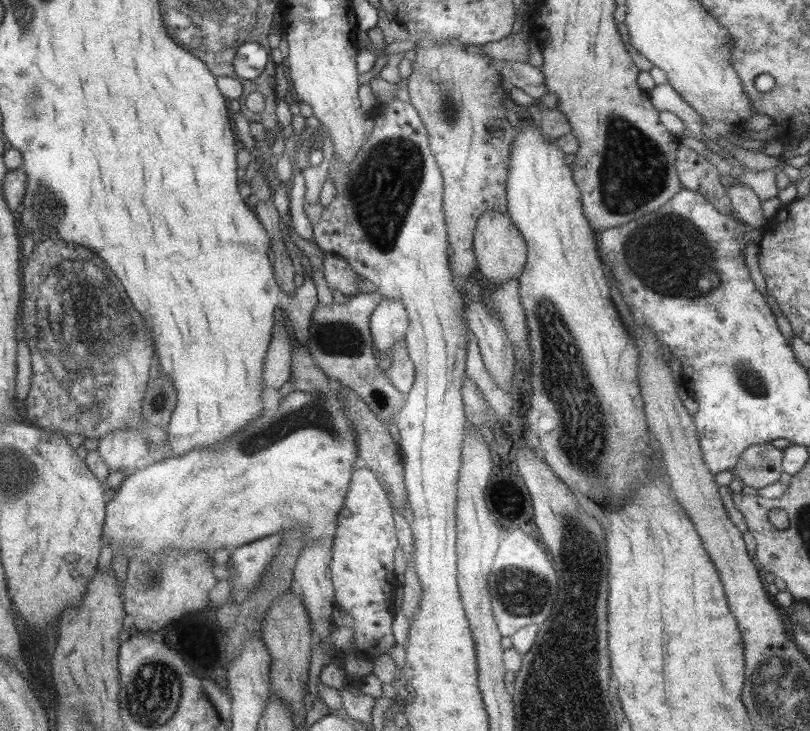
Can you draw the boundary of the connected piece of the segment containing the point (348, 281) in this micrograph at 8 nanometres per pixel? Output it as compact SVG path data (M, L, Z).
M324 252L322 264L327 288L337 290L347 297L359 292L356 282L360 276L351 270L351 266L341 255Z

